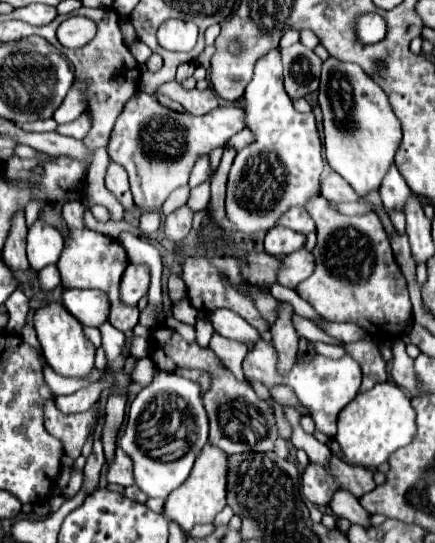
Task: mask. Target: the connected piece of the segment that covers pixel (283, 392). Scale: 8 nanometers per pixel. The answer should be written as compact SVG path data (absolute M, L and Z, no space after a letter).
M274 386L274 388L270 390L270 394L272 394L272 400L274 400L274 402L278 402L278 404L282 404L282 406L296 406L298 410L302 410L304 414L308 414L308 410L298 402L298 398L294 396L294 392L292 392L288 386Z

